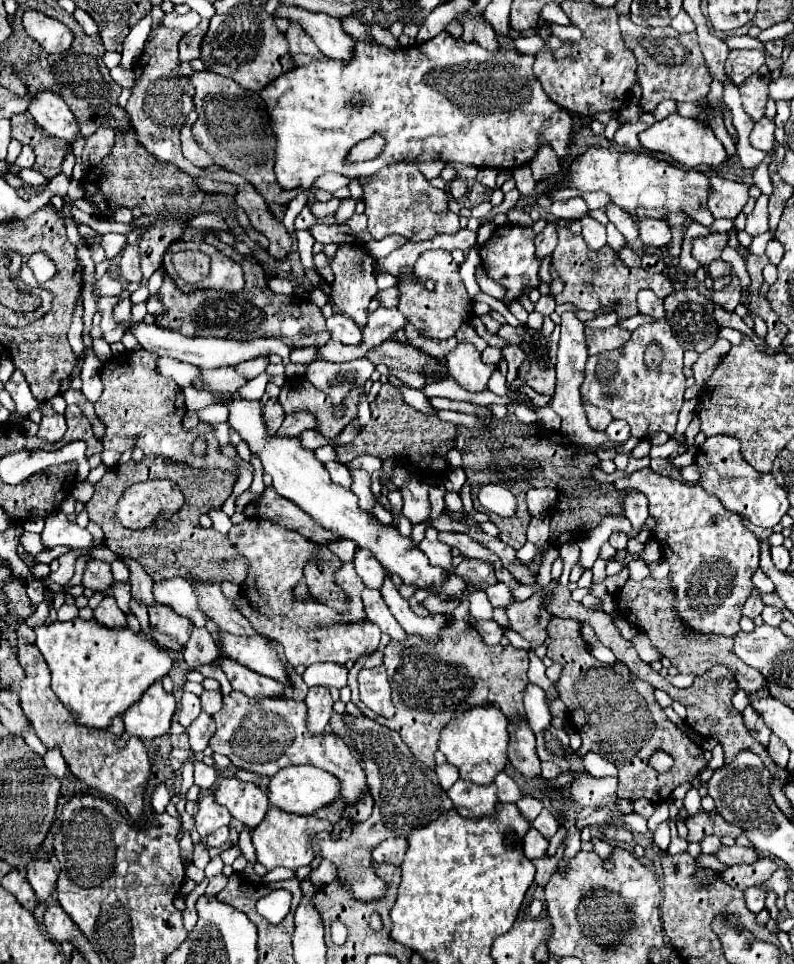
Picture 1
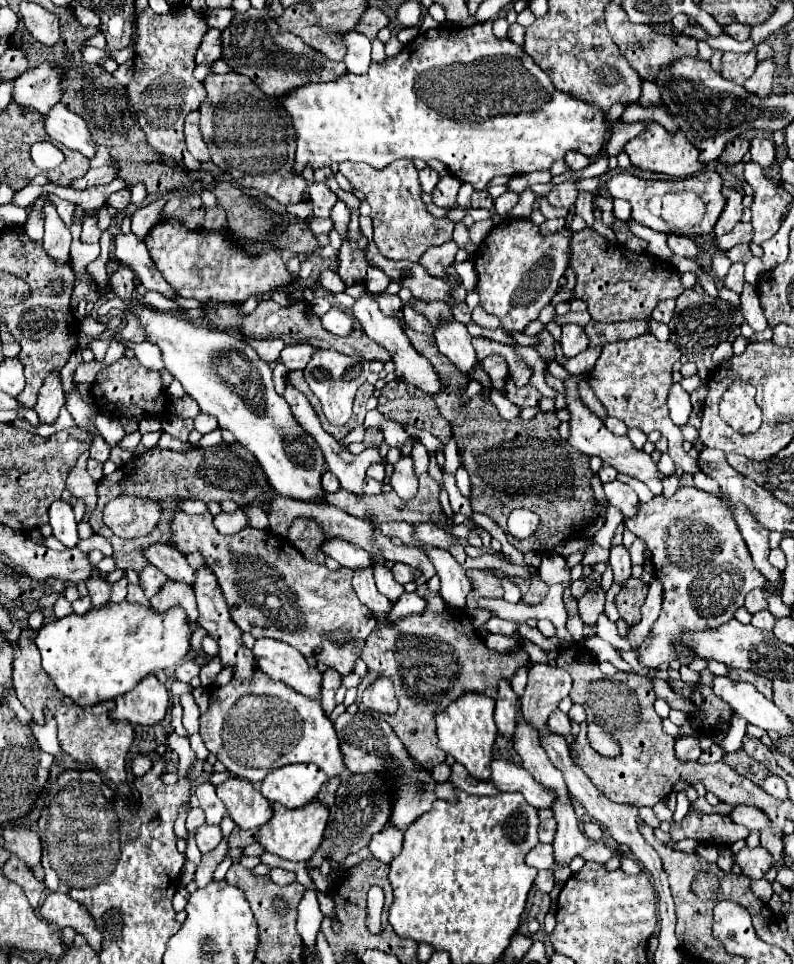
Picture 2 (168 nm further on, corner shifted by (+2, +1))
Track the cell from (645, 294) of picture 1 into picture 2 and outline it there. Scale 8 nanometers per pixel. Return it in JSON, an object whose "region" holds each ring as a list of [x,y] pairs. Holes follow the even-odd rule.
{"region":[[[665,300],[665,302],[659,302],[659,306],[657,306],[657,310],[653,310],[651,318],[657,322],[663,322],[663,324],[669,324],[669,320],[673,318],[673,312],[675,312],[675,300]]]}

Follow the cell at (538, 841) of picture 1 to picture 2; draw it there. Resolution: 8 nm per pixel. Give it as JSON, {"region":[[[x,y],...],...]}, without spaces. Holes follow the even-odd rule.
{"region":[[[539,844],[539,846],[535,846],[527,854],[525,862],[527,862],[527,866],[533,866],[537,870],[553,868],[553,848],[551,848],[551,844]]]}

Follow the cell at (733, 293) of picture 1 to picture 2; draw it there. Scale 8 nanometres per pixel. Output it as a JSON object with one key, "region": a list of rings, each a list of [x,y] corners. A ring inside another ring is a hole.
{"region":[[[741,262],[731,264],[729,274],[723,278],[723,286],[727,286],[729,290],[735,290],[737,294],[741,294],[743,284],[745,284],[745,280],[743,280],[743,264]]]}

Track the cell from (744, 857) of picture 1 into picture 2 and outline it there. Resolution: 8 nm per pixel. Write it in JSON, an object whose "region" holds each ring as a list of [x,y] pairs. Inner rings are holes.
{"region":[[[745,846],[741,852],[735,854],[735,862],[741,866],[745,876],[749,876],[751,880],[759,880],[773,866],[773,856],[761,846],[759,848],[747,848]]]}

